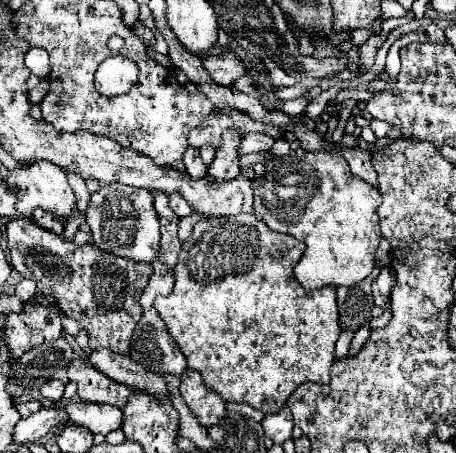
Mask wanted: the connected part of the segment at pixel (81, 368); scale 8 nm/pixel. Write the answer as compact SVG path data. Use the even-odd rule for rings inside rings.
M72 360L66 372L68 380L78 384L78 398L82 402L96 402L96 404L112 404L123 409L130 396L130 388L116 384L114 380L106 378L96 368L88 366L86 360Z

